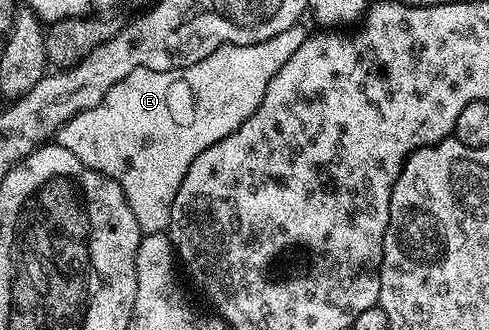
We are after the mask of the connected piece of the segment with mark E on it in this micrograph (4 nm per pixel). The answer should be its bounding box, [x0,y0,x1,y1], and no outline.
[57,23,308,234]

